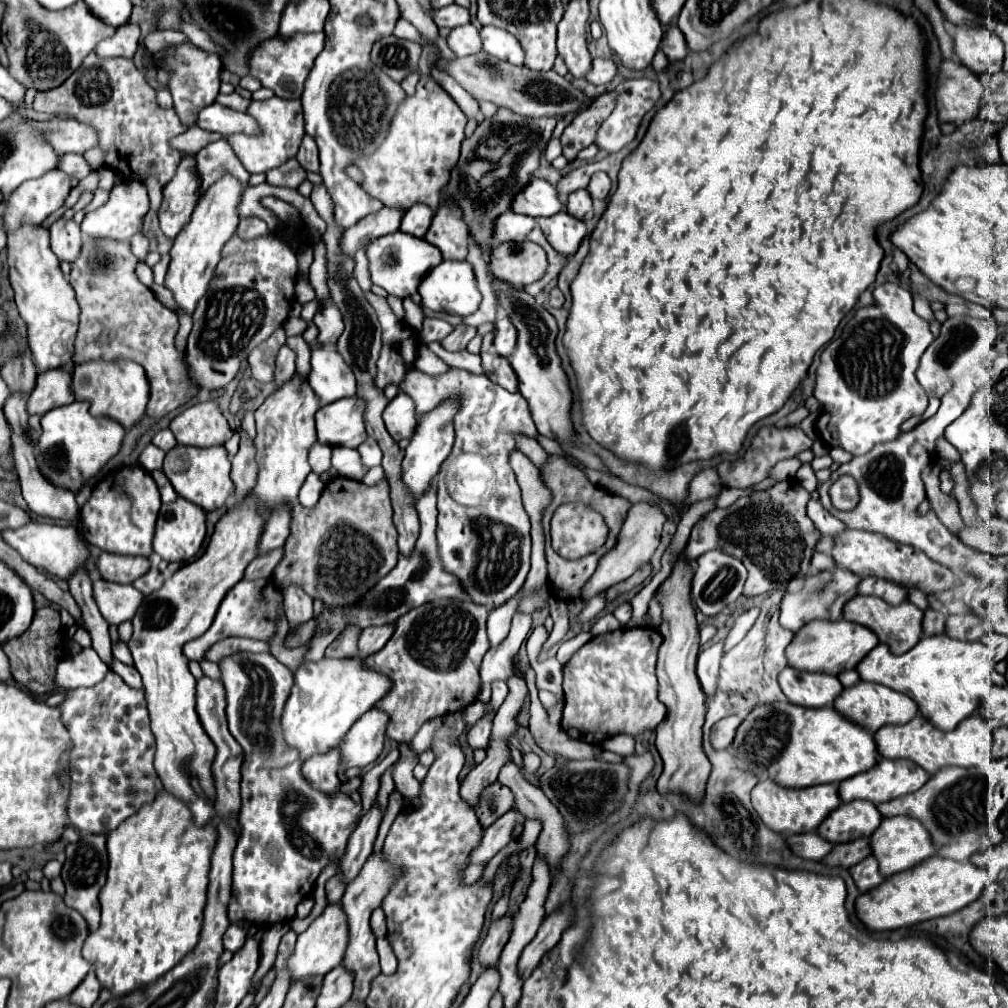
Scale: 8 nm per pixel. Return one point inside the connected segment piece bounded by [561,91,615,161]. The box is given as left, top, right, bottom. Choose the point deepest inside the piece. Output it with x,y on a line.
581,132

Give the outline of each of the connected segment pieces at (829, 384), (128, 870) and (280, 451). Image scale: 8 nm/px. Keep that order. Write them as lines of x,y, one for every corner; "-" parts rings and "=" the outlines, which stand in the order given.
895,283
873,289
873,305
861,307
847,321
841,337
821,353
813,397
823,405
817,419
819,439
853,455
899,435
899,425
927,409
927,395
915,377
919,359
933,343
929,323
915,315
913,297
=
157,789
155,799
143,805
137,815
125,819
115,831
107,835
109,871
107,883
99,891
101,903
101,927
89,933
83,945
83,957
93,963
97,979
103,987
111,989
113,995
125,995
129,991
141,989
147,983
159,979
175,967
197,943
203,907
207,895
207,875
211,867
211,851
215,849
215,825
195,827
191,823
191,811
175,795
=
295,373
291,381
287,381
283,387
271,393
263,401
263,405
255,411
257,419
255,445
257,445
257,465
259,465
255,495
261,503
261,511
271,513
277,505
293,503
297,499
297,493
305,477
311,473
311,467
307,463
307,451
317,441
313,417
319,407
321,407
319,397
311,391
307,377

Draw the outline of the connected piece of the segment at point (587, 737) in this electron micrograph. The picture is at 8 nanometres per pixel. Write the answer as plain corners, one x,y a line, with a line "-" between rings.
625,627
585,643
563,667
563,731
571,739
595,745
619,733
639,737
645,731
653,731
667,715
667,707
657,699
659,685
655,675
661,643
661,633
649,627

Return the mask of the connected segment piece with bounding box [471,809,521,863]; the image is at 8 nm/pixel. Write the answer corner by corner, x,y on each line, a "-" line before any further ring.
511,809
501,819
497,819
491,827
487,827
479,847
471,853
471,863
489,861
491,857
495,857
499,849
503,849
511,841
511,835
515,835
515,827
519,827
519,819
521,819
519,811

